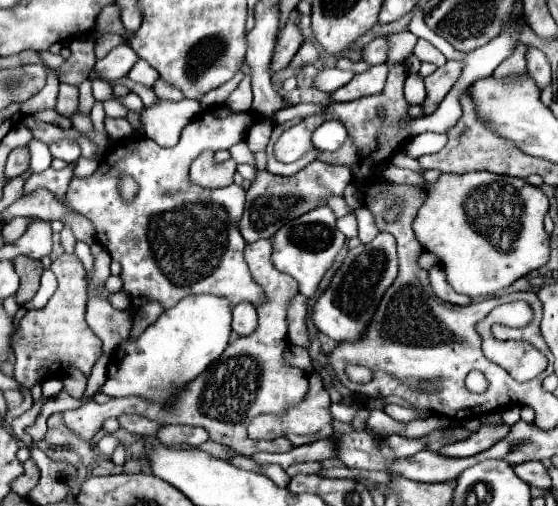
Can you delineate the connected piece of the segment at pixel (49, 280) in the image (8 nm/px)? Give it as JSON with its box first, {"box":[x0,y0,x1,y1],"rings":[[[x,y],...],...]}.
{"box":[23,269,57,309],"rings":[[[45,269],[45,271],[43,271],[43,277],[41,277],[41,287],[39,287],[39,291],[37,291],[35,297],[33,297],[31,301],[27,301],[23,307],[25,307],[25,309],[41,309],[41,307],[45,307],[45,303],[51,299],[51,295],[55,293],[55,289],[57,289],[57,279],[55,279],[55,275],[53,275],[49,269]]]}

